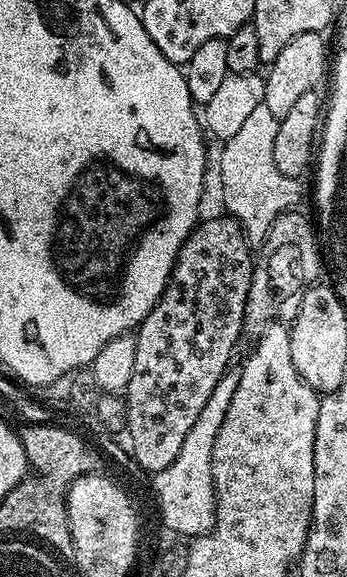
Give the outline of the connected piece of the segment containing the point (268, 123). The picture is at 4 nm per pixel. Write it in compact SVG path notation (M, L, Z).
M263 103L256 107L248 119L244 120L243 126L229 140L224 141L221 152L221 196L225 199L224 211L233 219L241 223L241 228L245 232L245 237L250 245L260 246L265 243L267 234L283 212L296 209L301 200L301 188L294 177L281 173L279 166L275 166L275 130L278 120L271 110Z

